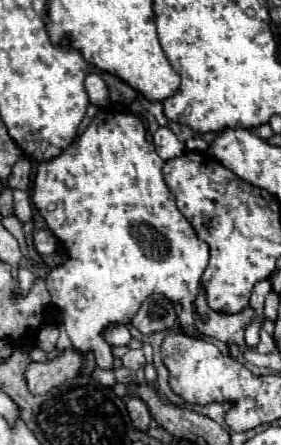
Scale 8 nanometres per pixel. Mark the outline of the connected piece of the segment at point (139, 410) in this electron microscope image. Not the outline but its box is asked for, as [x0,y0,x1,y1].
[127,395,151,429]

